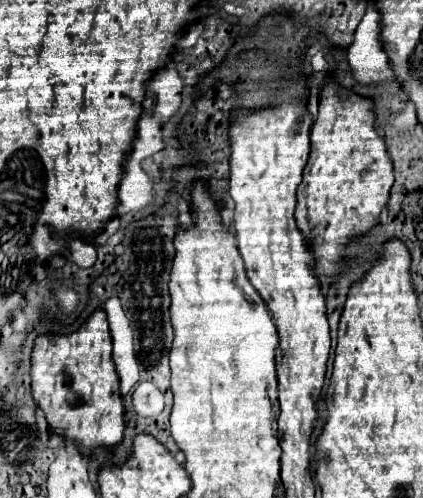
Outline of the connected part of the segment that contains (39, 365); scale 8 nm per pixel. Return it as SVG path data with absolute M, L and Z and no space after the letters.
M102 308L70 334L38 334L32 348L32 394L44 410L50 428L64 438L74 440L84 454L96 446L116 446L124 432L124 406L120 398L120 380L112 360L112 338Z

